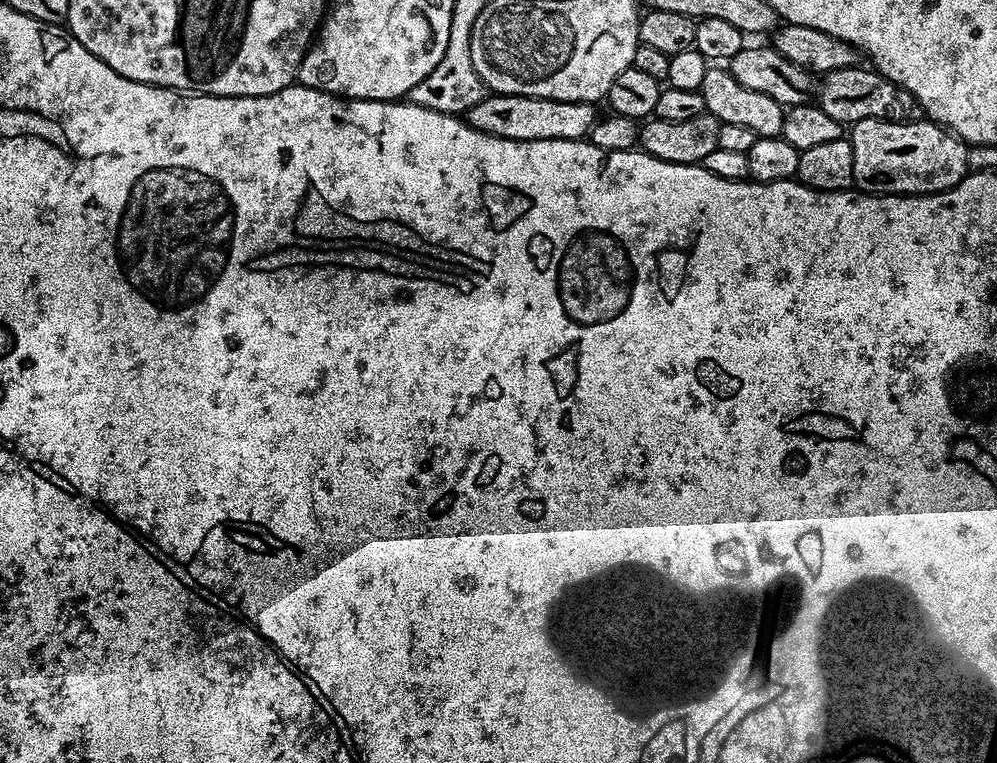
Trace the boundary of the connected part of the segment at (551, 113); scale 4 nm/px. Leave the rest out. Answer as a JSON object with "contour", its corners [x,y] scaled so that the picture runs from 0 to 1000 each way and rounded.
{"contour":[[[489,123],[479,139],[467,148],[469,163],[483,176],[513,183],[584,183],[600,156],[598,136],[560,134],[535,126],[503,126]]]}

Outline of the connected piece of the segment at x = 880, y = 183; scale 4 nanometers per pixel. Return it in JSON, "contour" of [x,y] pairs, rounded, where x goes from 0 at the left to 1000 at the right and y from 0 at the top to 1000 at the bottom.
{"contour":[[[865,155],[865,160],[854,164],[853,173],[857,197],[857,242],[862,250],[874,252],[877,257],[932,257],[935,252],[948,252],[961,244],[972,229],[972,190],[930,155],[909,160]]]}

